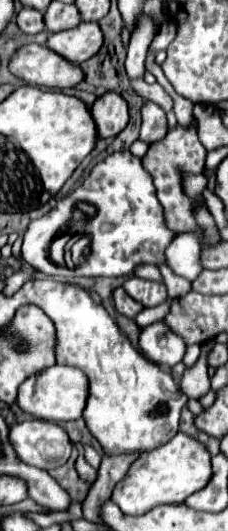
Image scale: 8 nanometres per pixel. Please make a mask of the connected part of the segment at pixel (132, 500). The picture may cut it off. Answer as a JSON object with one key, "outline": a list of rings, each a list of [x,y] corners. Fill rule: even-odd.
{"outline":[[[177,431],[169,443],[139,455],[127,475],[115,485],[113,501],[125,515],[145,515],[157,505],[183,503],[189,495],[201,491],[201,487],[209,483],[211,473],[211,455],[207,447],[183,431]]]}

